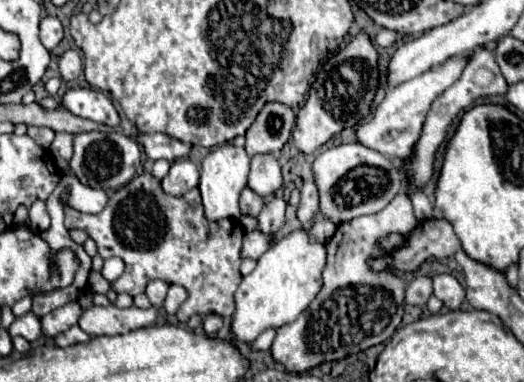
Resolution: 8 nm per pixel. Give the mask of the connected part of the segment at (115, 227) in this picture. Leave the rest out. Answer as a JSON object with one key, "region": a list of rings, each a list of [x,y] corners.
{"region":[[[142,173],[116,189],[102,213],[88,215],[72,209],[66,191],[62,193],[62,203],[68,229],[86,231],[88,237],[96,241],[102,259],[116,255],[126,263],[122,277],[112,283],[116,293],[134,297],[146,291],[148,281],[162,279],[168,285],[184,287],[188,293],[188,299],[178,311],[180,323],[186,323],[192,315],[216,313],[220,317],[232,317],[234,291],[242,281],[238,269],[242,263],[240,247],[244,229],[236,221],[218,221],[212,237],[212,225],[204,219],[198,189],[192,189],[182,197],[172,197],[162,191],[162,185],[154,175]]]}

